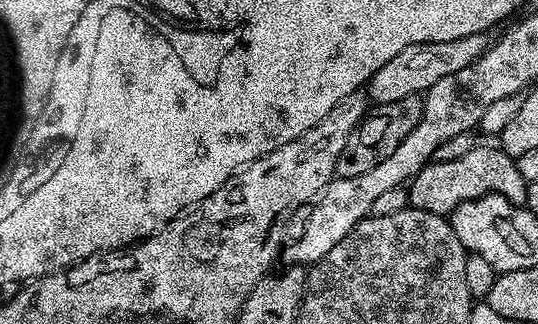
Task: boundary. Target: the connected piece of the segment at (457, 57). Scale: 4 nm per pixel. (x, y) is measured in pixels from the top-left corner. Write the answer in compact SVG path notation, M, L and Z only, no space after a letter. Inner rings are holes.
M474 33L461 39L453 39L445 43L417 43L405 47L381 71L377 71L371 76L369 82L369 97L376 106L397 103L397 99L405 99L414 93L423 95L428 89L437 83L445 75L453 75L461 71L461 67L469 67L476 59L489 48L489 39L487 33ZM375 100L375 101L374 101Z

